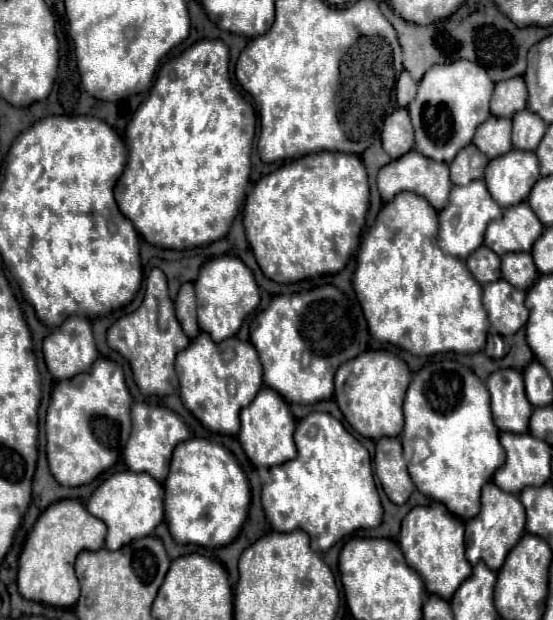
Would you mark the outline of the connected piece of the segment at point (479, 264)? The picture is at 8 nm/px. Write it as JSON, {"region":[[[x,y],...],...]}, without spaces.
{"region":[[[486,245],[478,247],[466,259],[466,265],[480,285],[486,285],[486,283],[500,279],[500,257],[494,255],[494,251],[490,251]]]}

